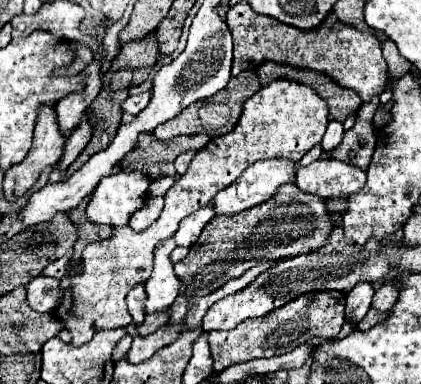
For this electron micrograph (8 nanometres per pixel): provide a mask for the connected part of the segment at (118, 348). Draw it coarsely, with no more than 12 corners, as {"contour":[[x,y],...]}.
{"contour":[[126,336],[114,346],[112,362],[124,358],[130,350],[132,336]]}

